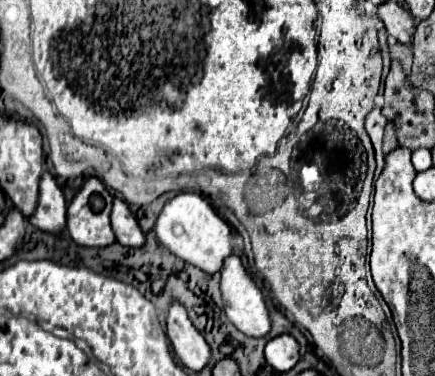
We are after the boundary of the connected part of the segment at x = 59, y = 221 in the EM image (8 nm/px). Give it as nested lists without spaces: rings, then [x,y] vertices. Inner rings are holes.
[[[43,173],[41,177],[41,189],[39,189],[39,205],[35,213],[29,217],[29,223],[33,223],[37,229],[45,233],[61,233],[67,225],[67,203],[65,195],[55,183],[51,173]]]

